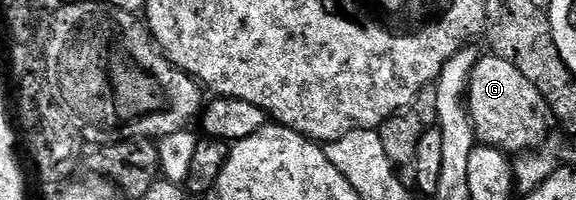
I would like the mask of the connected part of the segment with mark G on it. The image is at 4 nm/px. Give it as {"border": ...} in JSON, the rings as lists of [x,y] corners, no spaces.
{"border":[[[491,53],[477,58],[474,69],[468,78],[466,106],[472,119],[472,132],[476,134],[477,144],[485,147],[504,149],[508,146],[512,153],[539,147],[545,142],[549,120],[540,116],[545,110],[544,98],[510,65]]]}

